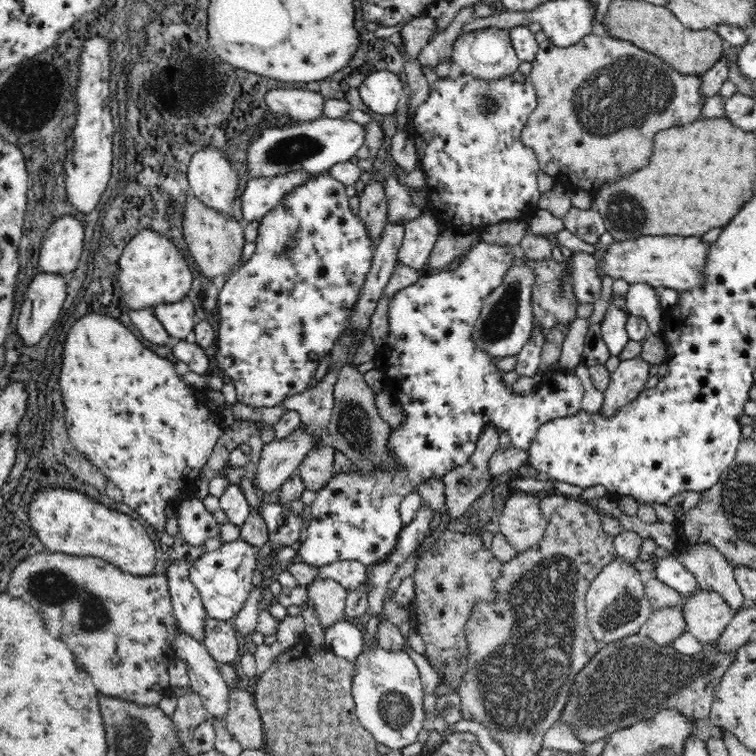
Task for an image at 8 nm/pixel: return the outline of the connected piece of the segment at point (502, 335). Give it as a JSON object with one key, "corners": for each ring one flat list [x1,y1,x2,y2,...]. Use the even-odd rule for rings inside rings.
{"corners":[[520,252,514,258,512,266,506,270,502,284,486,298,478,324,472,328,472,342,474,348,486,352,490,358,506,358,516,356,522,352,526,342,532,338,534,332,534,302,532,302,532,288,536,286,536,274,530,260]]}

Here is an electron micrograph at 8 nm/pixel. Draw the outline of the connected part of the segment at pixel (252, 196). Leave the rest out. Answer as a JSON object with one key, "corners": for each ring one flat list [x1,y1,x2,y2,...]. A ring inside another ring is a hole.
{"corners":[[296,170,272,178,252,178,240,196,240,208,244,218,242,224,250,224,254,220,260,222,272,208,276,208,284,200,286,194,312,178,316,178,316,174,310,174,306,170]]}

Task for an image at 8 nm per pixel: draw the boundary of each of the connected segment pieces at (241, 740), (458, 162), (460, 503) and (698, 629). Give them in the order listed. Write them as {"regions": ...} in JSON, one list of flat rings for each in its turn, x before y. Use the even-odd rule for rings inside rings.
{"regions":[[[238,688,232,690,230,708,224,722,228,734,238,742,242,750,260,750,266,744,264,722,254,694]],[[520,72,490,82,462,74,456,80,442,78,430,86,426,102,416,108,410,134,414,136,418,150,418,166,426,174,426,188,434,190,428,192,428,212,438,218,444,230,460,232,460,228,466,228,474,232,502,220,530,220,540,208,538,202,542,194,536,184,536,176,540,172,538,156,532,148,524,146,520,138,520,132,536,106,538,96,534,84]],[[488,426,488,428,478,436,476,450,474,450,470,462,444,474,442,480,444,480,444,488,446,488,446,510,448,510,448,514,450,514,452,526,454,526,456,520,458,520,460,516,464,516,476,502,480,504,480,498,482,498,484,490,492,484,494,478,488,474,488,462,490,462,490,456,498,450,498,446,500,446,500,434,498,434,498,430,496,430,494,426]],[[698,590,692,596,686,596,682,608,688,632,702,646,714,644,736,614,736,610,732,610,726,604,726,600,722,600,716,592,702,592,702,590]]]}

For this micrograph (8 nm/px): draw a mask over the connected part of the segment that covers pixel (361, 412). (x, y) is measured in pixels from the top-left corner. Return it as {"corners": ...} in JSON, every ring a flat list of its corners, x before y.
{"corners":[[346,364,340,370,338,382,334,386,334,400,336,404,332,410,332,420,328,424,330,428,328,446,334,446,338,452,348,456,354,470,362,474,370,476,376,474,376,470,378,472,400,470,402,464,388,452,388,438,392,434,392,426,380,416,376,408,376,394,370,390,370,386,364,380,364,374,360,374,356,366]]}

